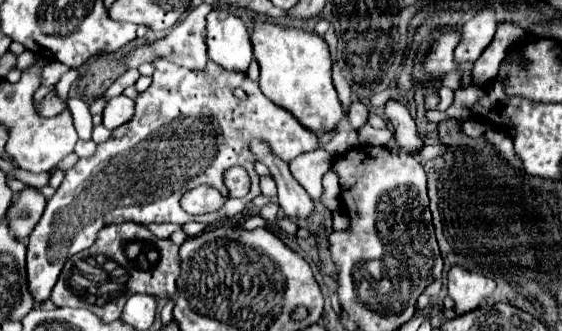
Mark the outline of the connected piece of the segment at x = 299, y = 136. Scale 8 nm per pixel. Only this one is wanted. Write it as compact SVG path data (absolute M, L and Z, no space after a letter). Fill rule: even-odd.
M163 57L153 59L151 65L155 67L153 83L147 87L147 91L137 95L133 117L127 123L123 123L121 127L117 127L105 143L97 145L97 151L91 157L79 159L71 169L65 171L63 183L59 185L55 195L47 201L43 217L35 225L33 233L29 235L27 287L37 303L49 299L51 289L55 287L65 261L71 255L75 255L83 249L89 249L95 243L97 231L105 225L121 223L121 221L135 221L141 225L149 225L149 223L179 223L179 225L183 225L189 221L213 223L213 221L231 219L231 217L243 213L245 207L249 205L249 201L261 193L259 191L259 175L255 171L257 157L249 149L251 139L261 139L263 143L267 143L267 147L271 147L271 153L277 155L285 163L293 161L297 155L315 151L319 145L317 133L313 133L305 125L301 125L291 115L291 111L269 101L261 93L259 83L251 81L247 75L241 75L239 71L227 71L213 61L207 61L207 67L203 71L191 71L191 69L183 69L175 63L169 63ZM235 87L247 89L249 97L245 101L235 99L233 97ZM231 165L245 167L251 177L251 191L249 191L249 195L245 195L241 199L231 197L223 183L223 171ZM197 185L215 187L225 197L225 205L215 213L205 213L205 215L185 213L179 205L179 199L183 197L183 193L191 191Z

